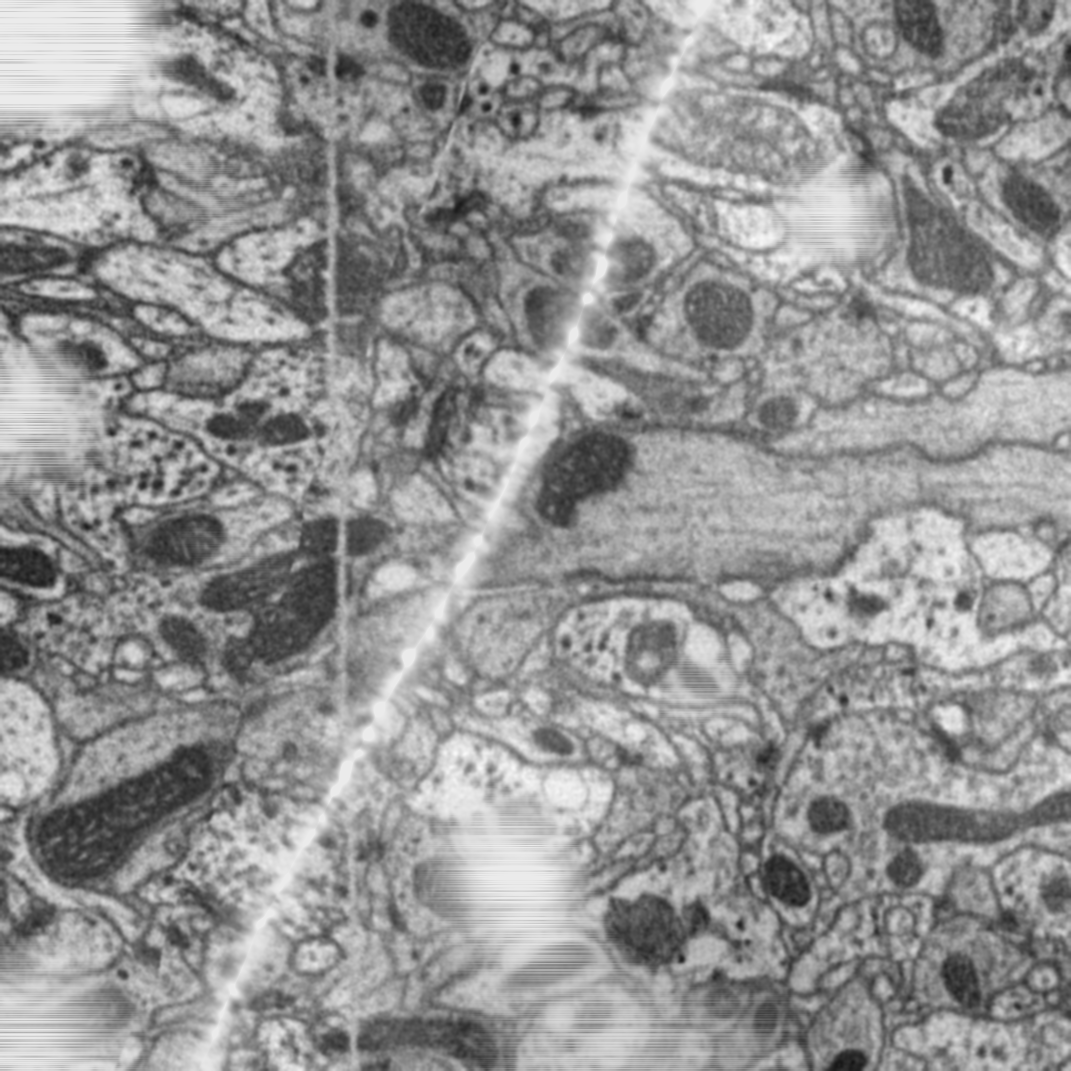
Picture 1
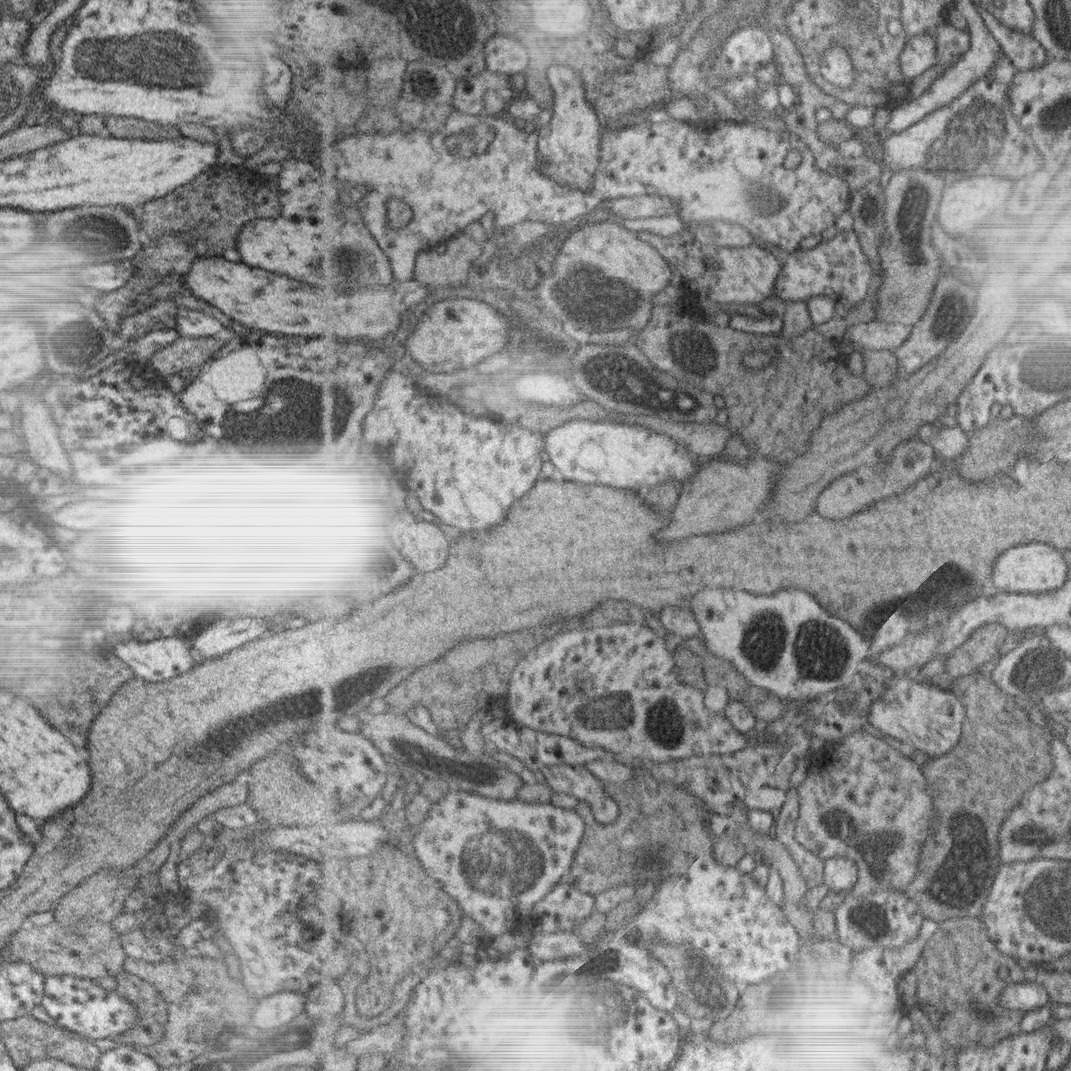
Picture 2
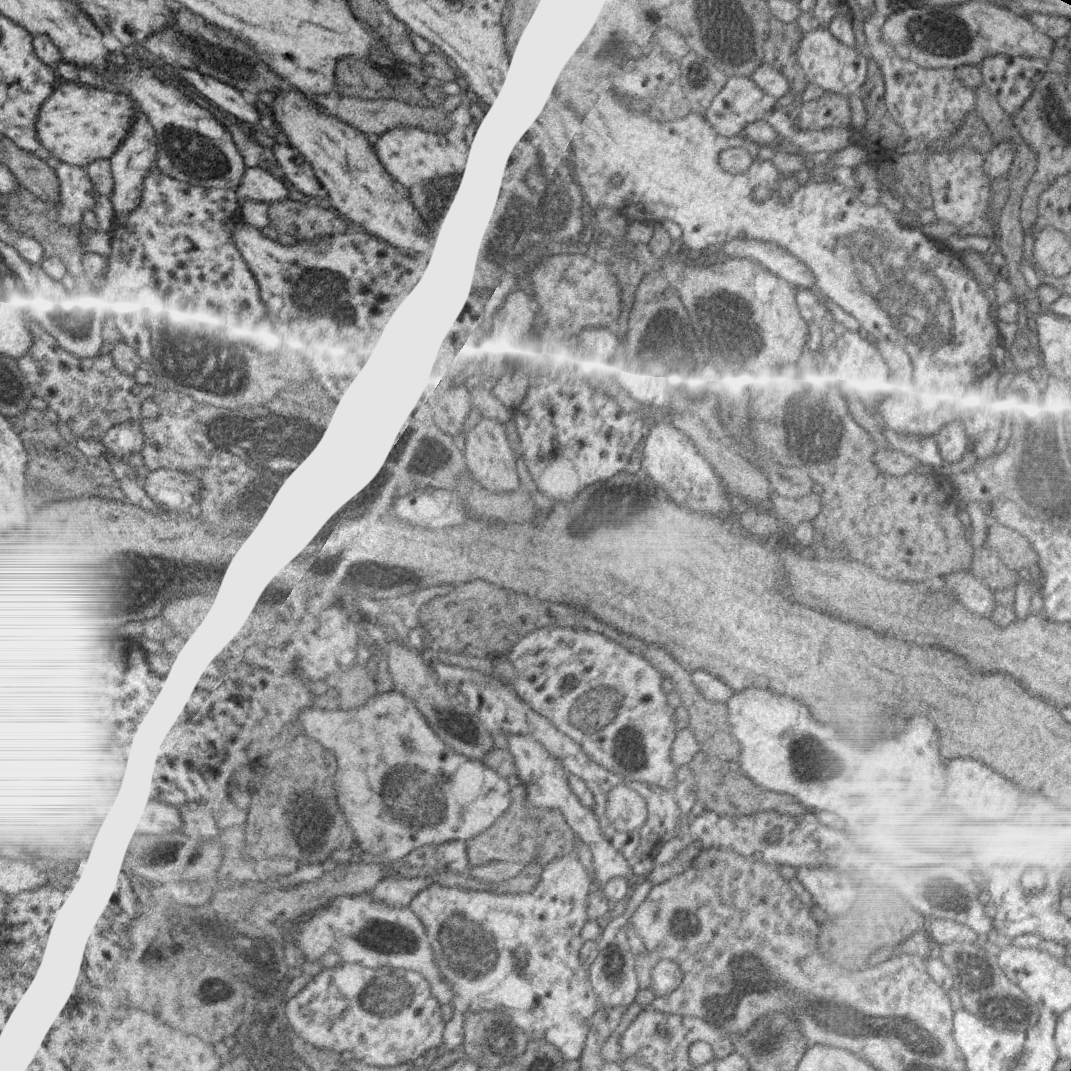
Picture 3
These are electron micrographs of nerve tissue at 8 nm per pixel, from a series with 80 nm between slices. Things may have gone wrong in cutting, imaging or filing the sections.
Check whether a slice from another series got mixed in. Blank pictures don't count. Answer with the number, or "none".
none

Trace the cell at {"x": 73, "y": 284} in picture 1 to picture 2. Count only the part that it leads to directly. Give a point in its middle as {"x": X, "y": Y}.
{"x": 105, "y": 277}

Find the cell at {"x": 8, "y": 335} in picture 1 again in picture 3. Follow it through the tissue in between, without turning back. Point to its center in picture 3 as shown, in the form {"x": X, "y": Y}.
{"x": 136, "y": 155}

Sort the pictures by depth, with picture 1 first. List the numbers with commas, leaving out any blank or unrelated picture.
1, 3, 2

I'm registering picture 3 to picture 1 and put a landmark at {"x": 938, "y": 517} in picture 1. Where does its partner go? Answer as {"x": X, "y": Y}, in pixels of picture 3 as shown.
{"x": 930, "y": 720}

